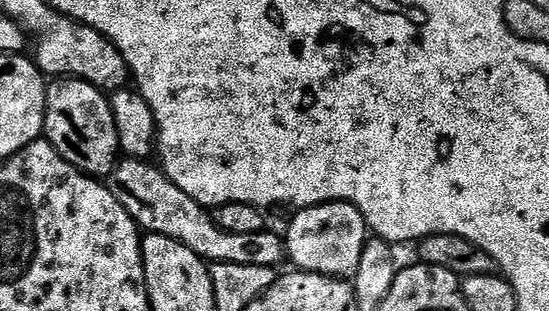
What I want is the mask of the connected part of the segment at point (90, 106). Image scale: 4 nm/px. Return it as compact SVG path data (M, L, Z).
M65 80L48 87L45 96L44 137L76 170L98 180L108 179L117 167L121 145L115 128L115 116L109 107L109 98L91 84Z

